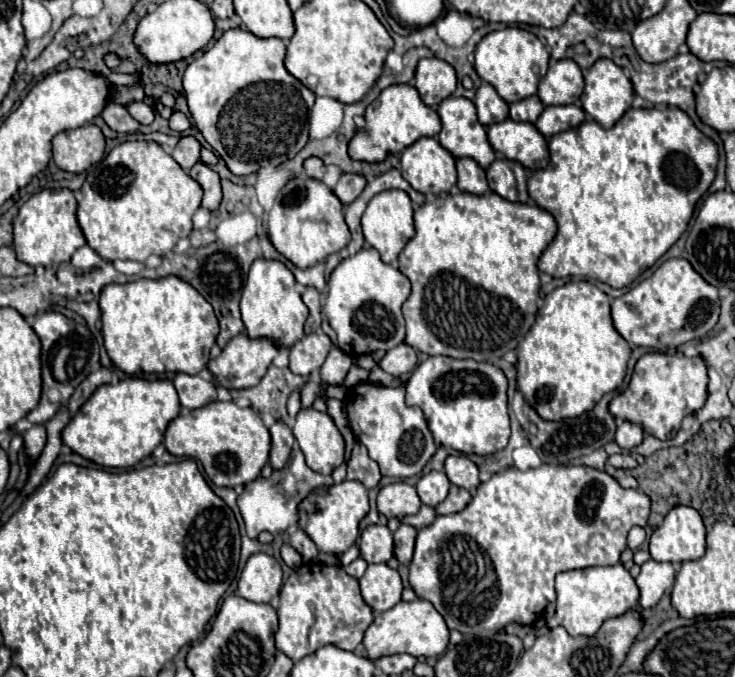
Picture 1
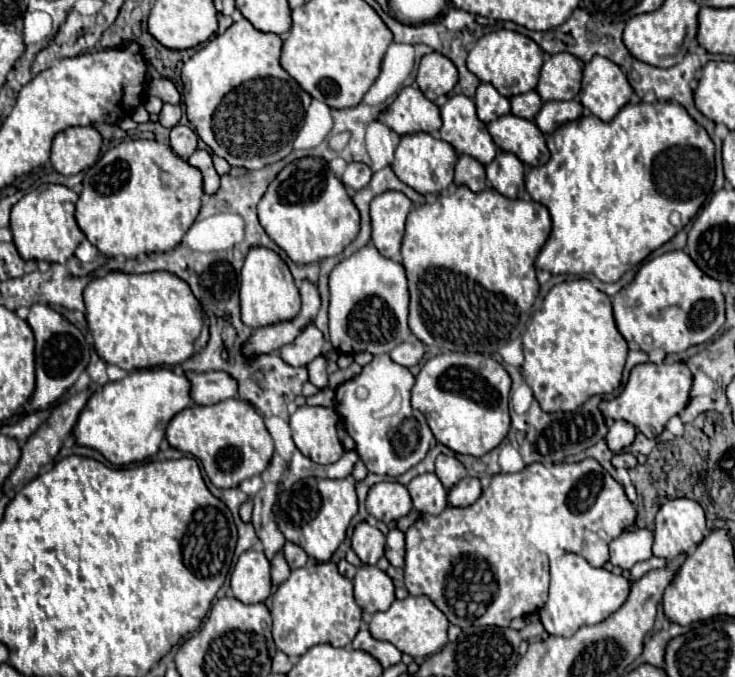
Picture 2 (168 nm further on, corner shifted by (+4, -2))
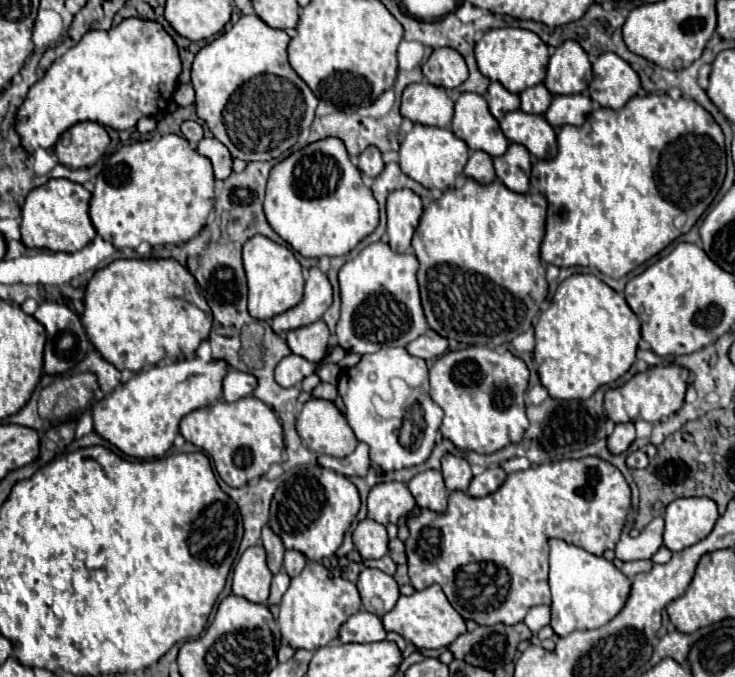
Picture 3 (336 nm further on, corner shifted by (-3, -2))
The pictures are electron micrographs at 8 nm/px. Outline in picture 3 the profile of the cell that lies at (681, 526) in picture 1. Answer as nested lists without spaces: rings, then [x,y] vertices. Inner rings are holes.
[[[679,498],[665,510],[663,544],[671,552],[679,552],[703,540],[719,518],[717,504],[711,498]]]

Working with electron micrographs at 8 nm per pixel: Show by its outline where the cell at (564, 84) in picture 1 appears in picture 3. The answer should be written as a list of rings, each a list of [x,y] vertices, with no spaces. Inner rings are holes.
[[[565,40],[549,58],[545,86],[551,94],[579,94],[593,78],[587,52],[575,40]]]

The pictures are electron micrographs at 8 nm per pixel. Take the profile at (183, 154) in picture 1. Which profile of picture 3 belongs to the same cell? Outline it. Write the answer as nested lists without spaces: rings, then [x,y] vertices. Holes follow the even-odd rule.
[[[183,122],[181,124],[181,132],[183,132],[183,136],[193,144],[193,146],[197,146],[197,142],[203,138],[203,128],[201,128],[201,124],[199,122]]]

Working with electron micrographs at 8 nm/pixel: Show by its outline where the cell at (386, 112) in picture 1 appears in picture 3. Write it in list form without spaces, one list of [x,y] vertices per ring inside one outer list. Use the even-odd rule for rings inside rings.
[[[411,84],[403,92],[401,114],[415,124],[449,128],[453,120],[453,100],[441,86]]]

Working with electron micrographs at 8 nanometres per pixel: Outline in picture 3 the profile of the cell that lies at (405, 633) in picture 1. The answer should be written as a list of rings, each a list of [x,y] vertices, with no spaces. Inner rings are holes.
[[[429,586],[427,590],[413,592],[411,596],[401,596],[393,610],[383,616],[385,630],[397,632],[403,638],[411,640],[419,650],[437,650],[447,648],[459,634],[465,632],[465,620],[461,614],[447,602],[439,586]]]

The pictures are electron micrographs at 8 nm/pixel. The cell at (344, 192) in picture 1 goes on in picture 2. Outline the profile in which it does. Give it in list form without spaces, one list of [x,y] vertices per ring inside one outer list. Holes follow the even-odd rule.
[[[352,162],[352,164],[348,164],[348,168],[346,168],[346,172],[342,174],[342,184],[346,186],[346,188],[350,188],[350,190],[360,190],[360,188],[364,188],[368,182],[370,182],[370,178],[372,178],[372,170],[366,166],[366,164],[360,164],[360,162]]]

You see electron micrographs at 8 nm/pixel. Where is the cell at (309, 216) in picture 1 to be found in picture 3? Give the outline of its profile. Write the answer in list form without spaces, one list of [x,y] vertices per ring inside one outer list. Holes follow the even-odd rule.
[[[327,136],[313,144],[307,144],[291,152],[285,160],[273,166],[267,180],[265,196],[265,216],[271,228],[301,256],[319,258],[319,256],[345,256],[351,252],[365,236],[369,236],[379,224],[379,204],[361,180],[361,172],[351,164],[347,148],[341,138]]]

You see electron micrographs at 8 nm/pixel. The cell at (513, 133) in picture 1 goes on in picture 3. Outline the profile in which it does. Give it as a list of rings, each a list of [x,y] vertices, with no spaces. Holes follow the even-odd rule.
[[[513,110],[501,120],[501,130],[511,142],[525,146],[537,158],[555,158],[557,154],[555,130],[545,116]]]

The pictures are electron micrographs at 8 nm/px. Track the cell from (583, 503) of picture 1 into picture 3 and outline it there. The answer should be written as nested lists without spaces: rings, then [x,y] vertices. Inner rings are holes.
[[[587,456],[587,458],[579,458],[579,460],[561,460],[561,462],[553,462],[553,464],[541,464],[541,466],[531,466],[527,470],[519,470],[519,472],[511,472],[507,476],[507,480],[501,484],[501,488],[493,494],[487,494],[483,498],[473,498],[467,492],[455,490],[449,494],[449,506],[443,514],[431,512],[431,510],[421,510],[419,516],[409,516],[407,518],[407,528],[409,528],[409,538],[405,540],[405,550],[407,550],[407,560],[409,560],[409,578],[415,590],[425,590],[433,584],[439,584],[447,596],[447,600],[451,602],[451,606],[465,618],[465,620],[475,620],[477,624],[483,626],[491,626],[491,624],[517,624],[525,618],[527,610],[531,606],[537,604],[551,604],[551,594],[549,594],[549,584],[547,584],[547,558],[549,558],[549,540],[551,538],[561,538],[567,544],[577,544],[579,548],[601,556],[607,548],[615,548],[615,544],[619,542],[625,518],[631,510],[631,488],[625,482],[623,474],[611,466],[609,462],[597,458],[597,456]]]

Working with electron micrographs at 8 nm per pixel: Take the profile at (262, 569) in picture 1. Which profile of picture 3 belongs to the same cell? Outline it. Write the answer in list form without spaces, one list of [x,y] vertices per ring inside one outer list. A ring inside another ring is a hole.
[[[251,546],[241,554],[233,570],[233,594],[255,604],[267,604],[271,578],[263,546]]]

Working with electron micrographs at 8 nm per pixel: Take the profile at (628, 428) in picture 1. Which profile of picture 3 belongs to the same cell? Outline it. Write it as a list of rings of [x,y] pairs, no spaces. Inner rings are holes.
[[[627,422],[627,424],[617,424],[613,434],[607,438],[607,448],[611,454],[623,454],[631,442],[635,440],[635,424]]]

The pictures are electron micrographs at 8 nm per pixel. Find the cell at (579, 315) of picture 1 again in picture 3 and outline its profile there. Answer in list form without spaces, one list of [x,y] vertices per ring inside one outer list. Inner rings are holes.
[[[573,274],[559,284],[551,300],[551,306],[545,312],[541,312],[535,322],[537,344],[533,356],[535,362],[539,364],[541,384],[549,390],[551,398],[585,400],[599,386],[615,382],[633,366],[639,340],[641,340],[641,322],[635,316],[635,312],[627,306],[625,296],[609,288],[595,274]]]

